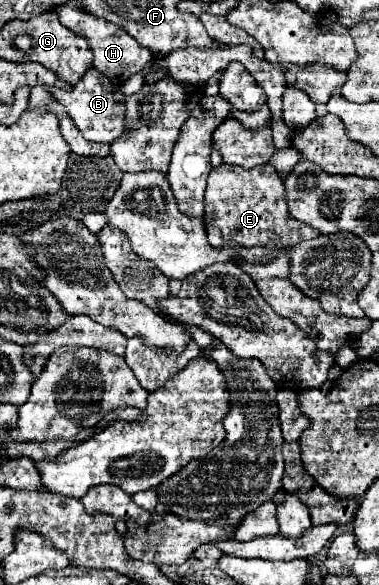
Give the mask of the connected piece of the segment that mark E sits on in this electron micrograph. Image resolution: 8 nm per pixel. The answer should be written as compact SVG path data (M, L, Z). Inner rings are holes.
M221 165L219 169L213 169L211 175L213 177L207 179L203 221L207 227L207 239L213 247L221 247L225 241L237 241L241 245L281 241L283 245L293 245L305 239L315 239L319 235L319 231L295 221L287 213L285 189L273 169L261 165L253 169Z

